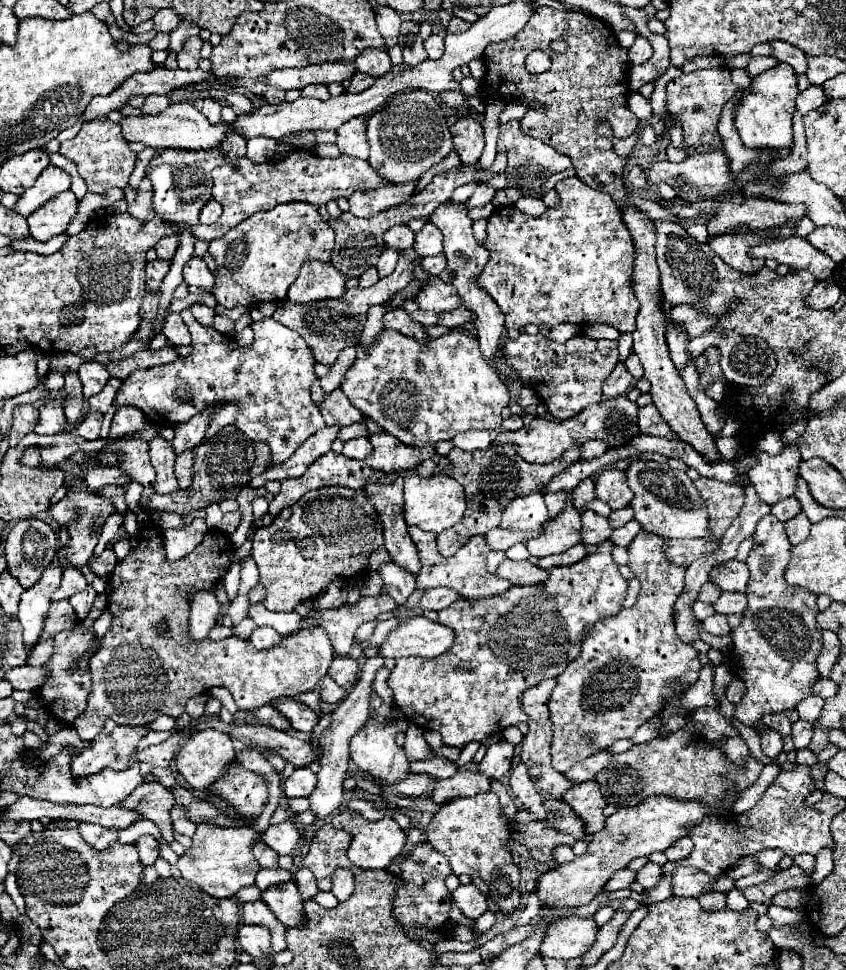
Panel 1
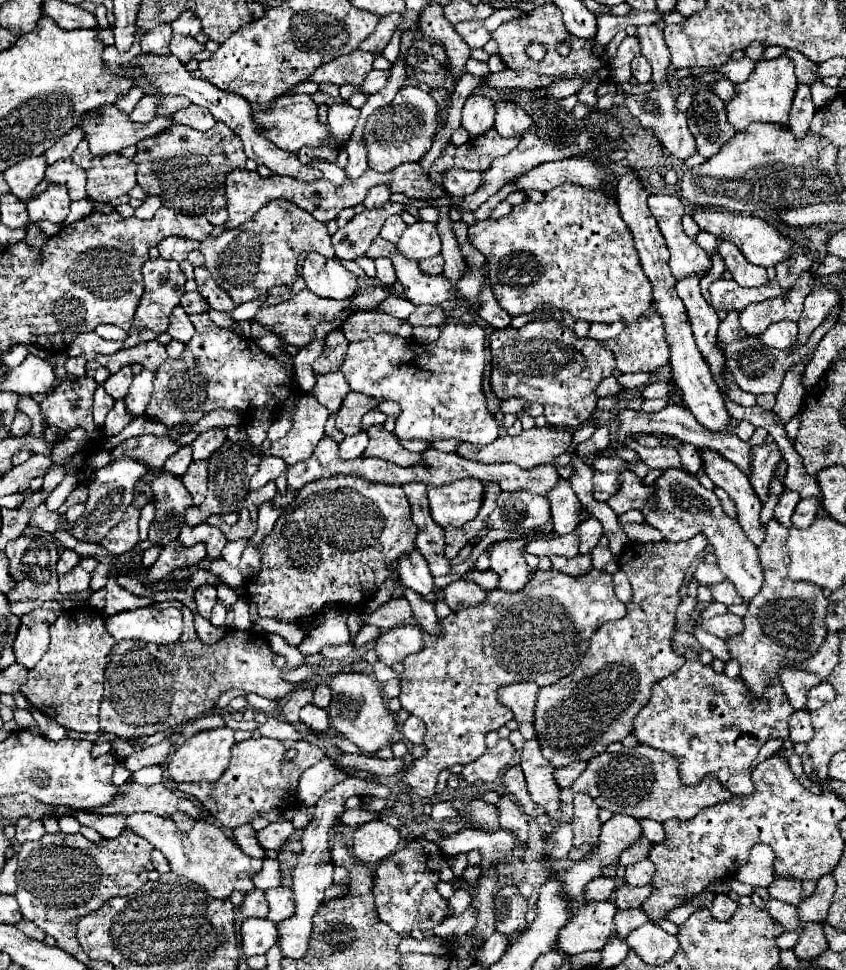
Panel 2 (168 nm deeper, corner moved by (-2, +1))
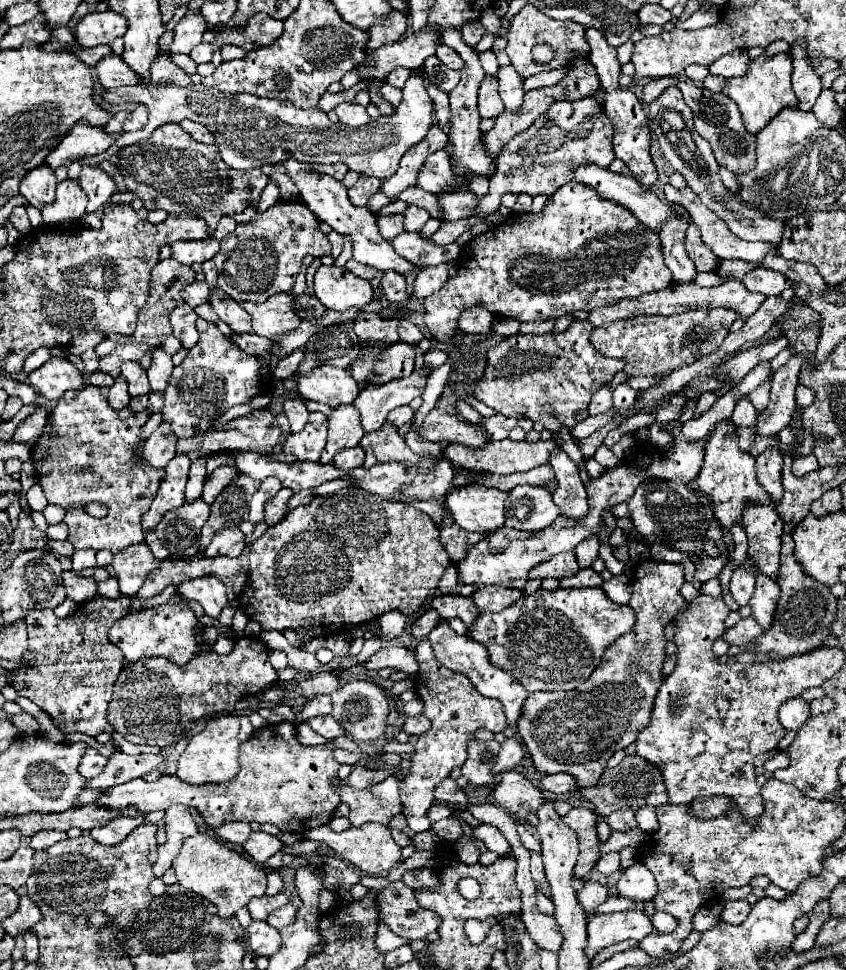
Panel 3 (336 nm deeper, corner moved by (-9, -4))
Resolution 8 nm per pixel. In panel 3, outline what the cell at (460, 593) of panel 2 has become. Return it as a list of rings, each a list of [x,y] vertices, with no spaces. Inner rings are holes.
[[[487,586],[485,590],[477,590],[471,598],[477,604],[479,612],[501,612],[503,608],[511,606],[523,596],[521,590],[515,588],[503,588],[503,586]]]

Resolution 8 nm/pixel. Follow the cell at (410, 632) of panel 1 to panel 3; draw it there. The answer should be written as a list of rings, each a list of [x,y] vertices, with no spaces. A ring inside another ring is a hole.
[[[383,646],[379,652],[375,652],[373,656],[367,658],[365,666],[369,670],[381,670],[381,668],[391,666],[391,668],[403,670],[407,674],[417,674],[417,670],[419,670],[413,650],[399,648],[399,646]]]

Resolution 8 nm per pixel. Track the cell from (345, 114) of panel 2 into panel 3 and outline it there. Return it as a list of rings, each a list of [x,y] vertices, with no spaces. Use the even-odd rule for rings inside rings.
[[[341,102],[341,104],[337,104],[335,112],[337,112],[337,116],[339,116],[339,120],[341,120],[343,124],[353,126],[353,128],[371,122],[367,110],[365,110],[363,106],[355,104],[355,102]]]

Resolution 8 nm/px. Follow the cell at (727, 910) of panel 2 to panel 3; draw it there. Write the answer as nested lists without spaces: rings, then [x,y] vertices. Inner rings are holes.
[[[731,900],[731,902],[725,902],[725,910],[721,914],[721,920],[727,922],[727,924],[741,924],[747,914],[749,914],[751,906],[747,900]]]

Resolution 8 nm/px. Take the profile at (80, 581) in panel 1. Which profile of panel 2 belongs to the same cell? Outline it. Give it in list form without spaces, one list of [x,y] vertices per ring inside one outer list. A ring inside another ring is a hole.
[[[76,565],[68,575],[60,579],[60,593],[70,595],[70,593],[86,591],[88,583],[90,583],[90,573],[86,573],[80,565]]]

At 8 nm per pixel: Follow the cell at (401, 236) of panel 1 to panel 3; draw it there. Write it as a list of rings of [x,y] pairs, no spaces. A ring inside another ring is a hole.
[[[379,210],[373,212],[373,216],[377,218],[377,226],[379,232],[385,240],[393,240],[397,234],[403,232],[403,214],[389,214],[389,216],[381,216]]]

